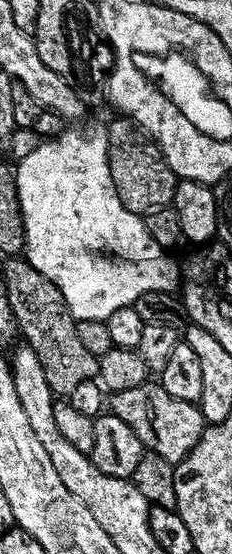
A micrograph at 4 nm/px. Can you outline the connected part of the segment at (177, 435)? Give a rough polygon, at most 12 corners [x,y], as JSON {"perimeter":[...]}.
{"perimeter":[[157,381],[116,392],[109,409],[143,447],[179,463],[201,410]]}

